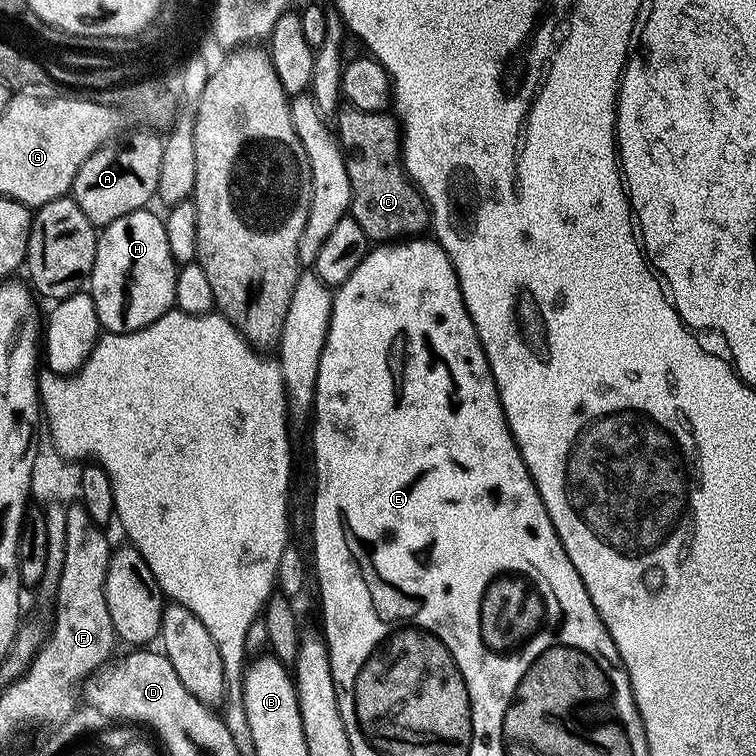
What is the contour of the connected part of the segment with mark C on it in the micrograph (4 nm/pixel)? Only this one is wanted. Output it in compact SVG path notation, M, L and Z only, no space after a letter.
M351 106L341 107L335 113L335 120L334 131L340 141L340 150L344 154L344 165L346 174L350 178L350 190L352 191L348 210L354 222L362 226L369 241L400 242L405 238L416 238L427 233L430 228L430 209L420 189L411 183L409 178L390 178L390 174L386 178L386 172L384 172L386 164L390 164L386 156L392 156L394 150L402 150L402 144L394 144L394 140L402 140L402 138L394 138L394 126L398 122L390 122L390 114L387 111L367 112Z

